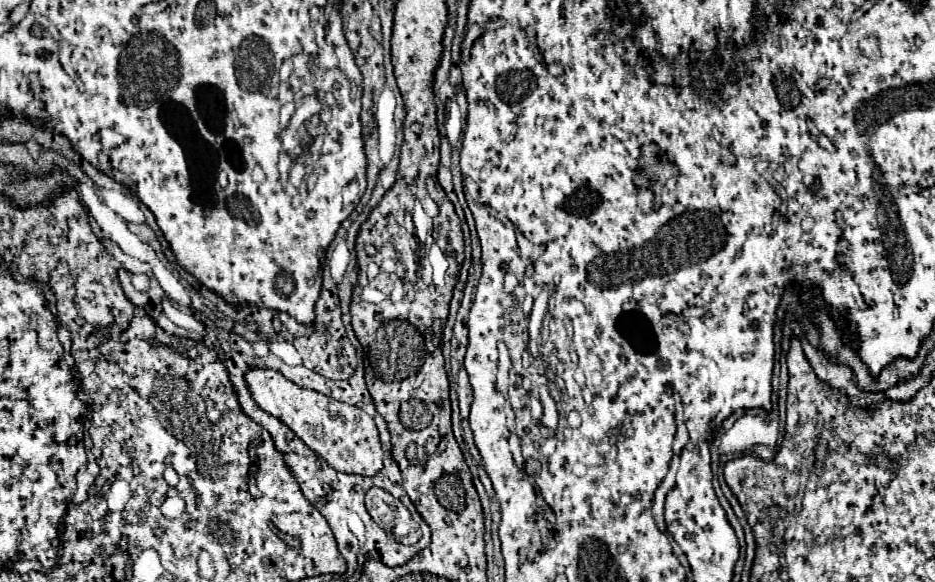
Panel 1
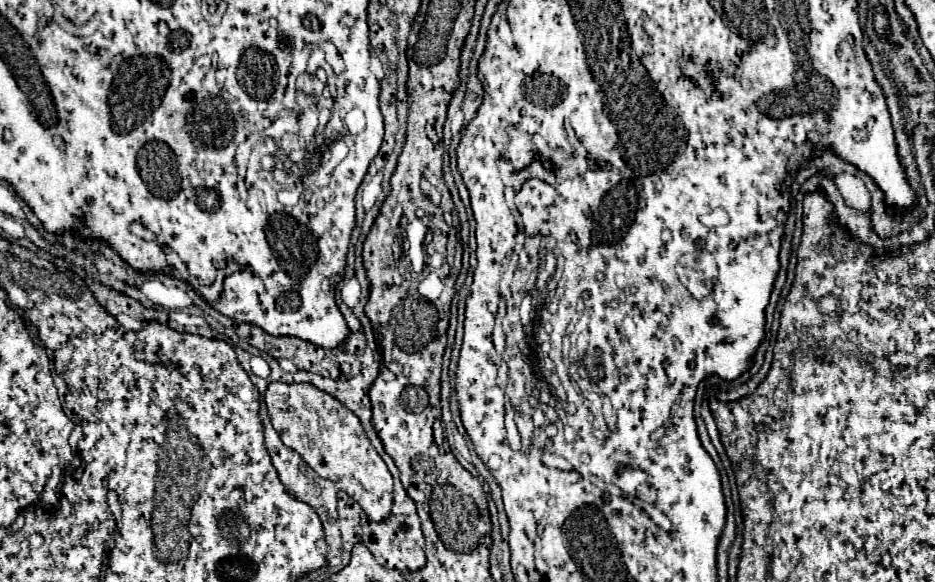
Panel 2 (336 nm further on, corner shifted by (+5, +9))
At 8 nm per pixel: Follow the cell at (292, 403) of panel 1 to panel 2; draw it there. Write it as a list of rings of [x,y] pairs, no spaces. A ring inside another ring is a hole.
[[[270,382],[264,400],[270,422],[282,442],[296,450],[316,474],[336,482],[340,490],[360,504],[370,520],[378,522],[390,514],[392,474],[368,440],[360,418],[352,410],[312,384]]]

